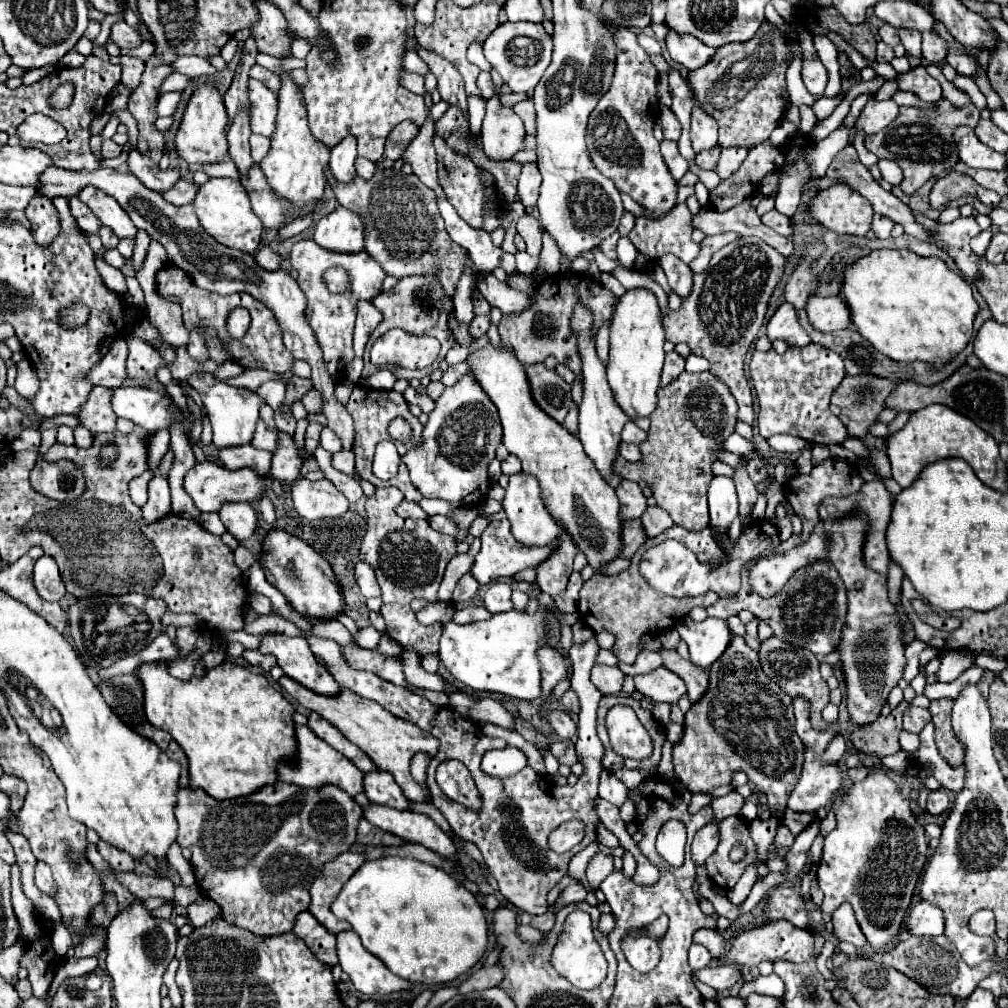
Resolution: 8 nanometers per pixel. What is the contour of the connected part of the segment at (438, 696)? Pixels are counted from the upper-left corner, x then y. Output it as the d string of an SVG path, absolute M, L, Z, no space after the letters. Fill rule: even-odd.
M411 689L411 691L415 691L415 693L419 693L419 695L423 695L423 697L427 697L431 703L435 703L435 705L447 705L447 695L445 693L437 693L437 691L423 691L423 689Z

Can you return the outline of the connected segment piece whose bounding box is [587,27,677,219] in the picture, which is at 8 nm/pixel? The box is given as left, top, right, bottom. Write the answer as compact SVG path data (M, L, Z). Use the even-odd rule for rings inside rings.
M625 27L615 31L615 75L613 83L599 99L599 105L591 113L587 127L587 147L595 167L607 175L619 189L629 193L649 215L649 219L661 219L677 205L677 181L667 171L659 153L659 141L653 137L655 113L659 115L657 101L657 69L649 61L643 47L637 43L637 35Z

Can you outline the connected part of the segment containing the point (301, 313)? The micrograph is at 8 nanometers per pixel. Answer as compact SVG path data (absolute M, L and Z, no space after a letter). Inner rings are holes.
M125 165L117 167L117 169L95 169L95 171L65 171L59 167L49 167L43 175L41 175L43 183L41 183L41 191L47 197L73 197L77 195L83 187L93 185L97 189L101 189L103 193L115 197L115 201L127 211L127 215L131 217L131 221L135 223L137 229L143 229L149 233L151 239L159 241L167 255L169 261L173 265L177 265L179 269L183 269L197 287L217 293L217 295L233 295L233 293L249 293L251 297L255 297L257 301L263 301L277 317L277 323L283 331L283 341L287 351L295 357L295 359L303 359L311 365L313 375L313 387L321 393L323 399L323 415L329 421L329 429L341 439L343 449L353 449L353 419L347 413L347 409L333 397L335 393L335 383L331 379L331 375L327 375L327 367L323 363L323 353L319 351L319 343L315 339L315 333L311 331L307 319L305 319L305 295L299 289L299 285L291 279L291 275L287 275L285 271L265 271L261 269L255 259L251 255L243 255L241 251L223 247L219 243L215 243L215 239L211 239L211 235L207 235L207 231L203 231L193 205L183 205L177 207L173 203L167 203L163 199L161 193L147 189Z

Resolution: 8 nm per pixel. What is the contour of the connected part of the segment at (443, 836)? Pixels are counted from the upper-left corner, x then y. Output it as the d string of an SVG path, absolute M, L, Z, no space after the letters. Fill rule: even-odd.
M369 805L363 809L363 813L369 823L401 837L407 843L423 845L447 859L457 857L457 847L453 839L445 831L441 831L441 827L433 819L429 819L423 813L397 811L385 805Z

